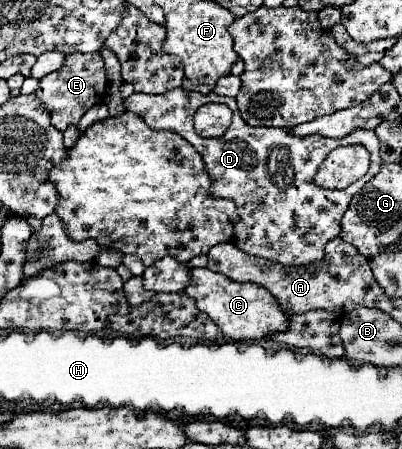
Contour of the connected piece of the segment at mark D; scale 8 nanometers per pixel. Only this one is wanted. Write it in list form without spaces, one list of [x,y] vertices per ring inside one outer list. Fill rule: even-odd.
[[[172,89],[164,95],[146,95],[146,93],[134,93],[128,99],[124,99],[124,105],[128,111],[142,115],[142,119],[146,121],[146,125],[154,127],[154,129],[170,129],[176,131],[178,135],[182,135],[204,159],[204,169],[212,179],[212,195],[214,197],[224,197],[224,199],[232,199],[236,203],[236,211],[240,221],[234,225],[234,237],[232,243],[246,251],[248,255],[256,255],[256,257],[264,257],[282,265],[308,265],[312,261],[320,261],[324,257],[324,247],[330,239],[340,235],[340,219],[346,213],[354,193],[366,183],[370,181],[378,171],[380,171],[380,141],[374,135],[374,131],[354,131],[344,139],[328,139],[328,137],[320,137],[320,135],[308,135],[308,137],[294,137],[292,133],[288,133],[286,129],[278,129],[278,127],[250,127],[248,123],[244,123],[240,119],[240,111],[236,105],[236,99],[232,97],[220,97],[216,93],[208,93],[208,95],[200,95],[200,93],[192,93],[186,89]],[[206,103],[224,103],[234,111],[234,119],[232,125],[228,127],[228,131],[218,137],[218,139],[204,139],[200,137],[194,127],[192,127],[192,119],[194,113],[198,111],[198,107],[206,105]],[[342,145],[362,145],[368,149],[370,153],[370,169],[368,173],[358,179],[356,183],[352,183],[348,189],[344,191],[326,191],[314,185],[312,177],[318,171],[320,163],[326,159],[326,155]]]

